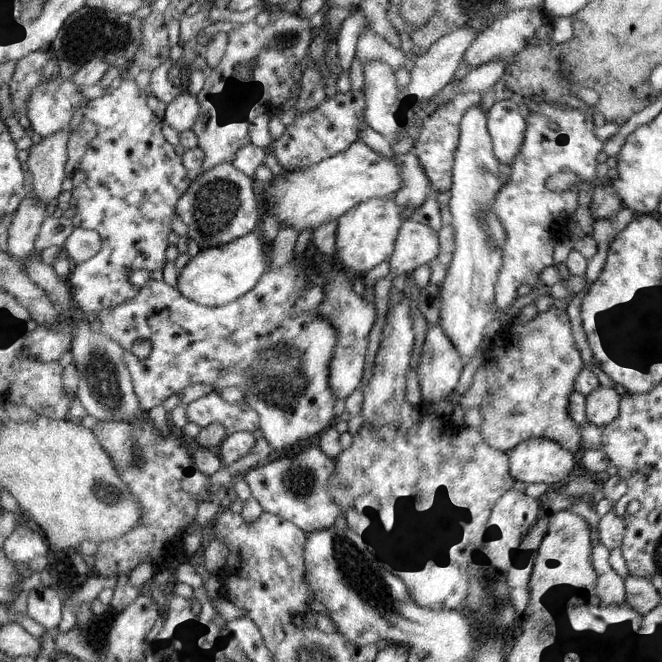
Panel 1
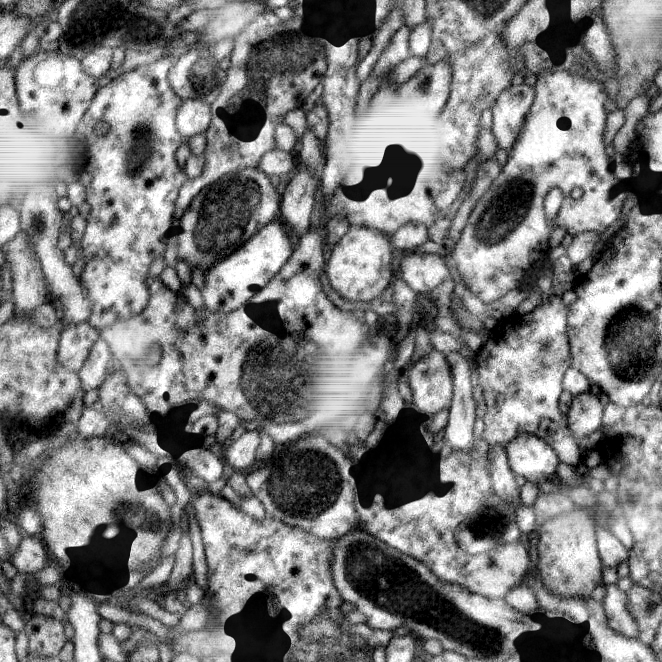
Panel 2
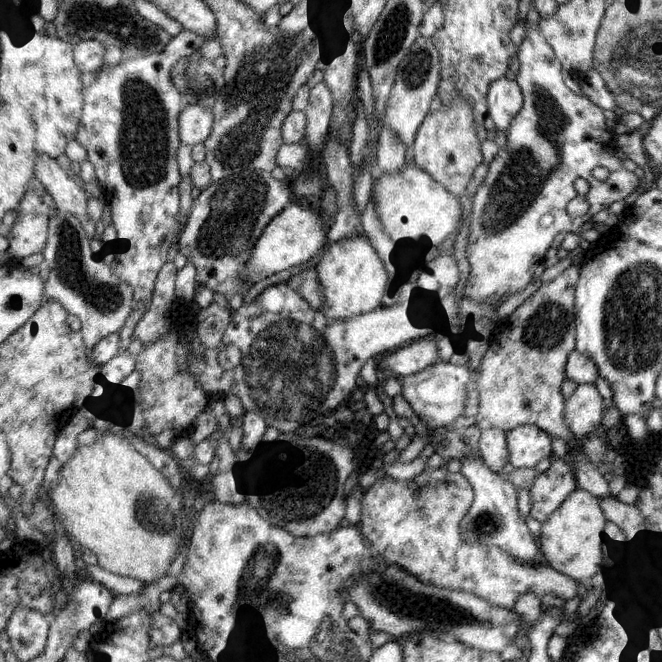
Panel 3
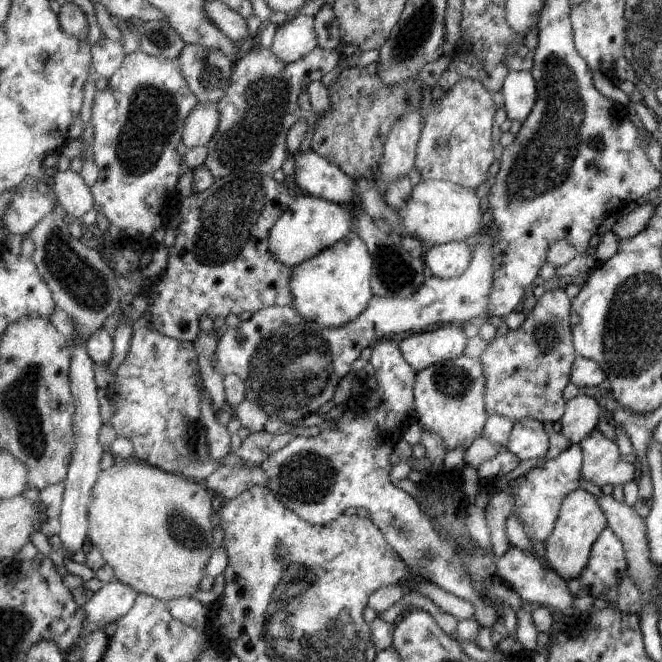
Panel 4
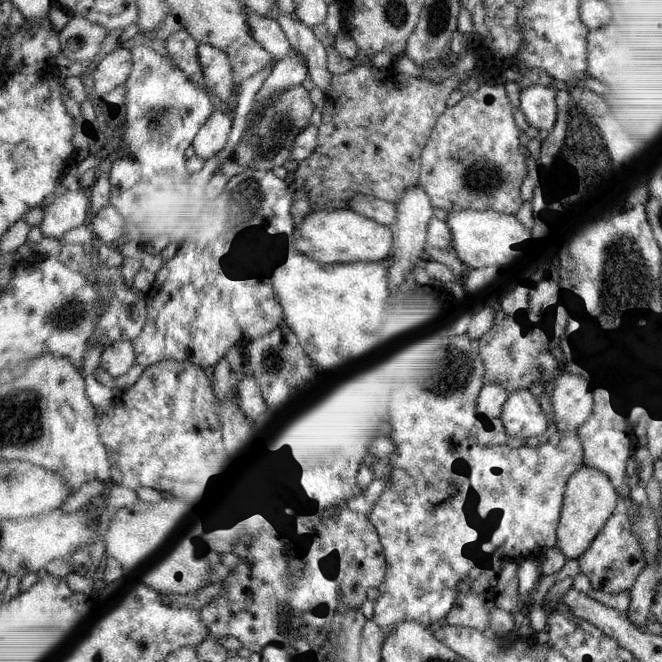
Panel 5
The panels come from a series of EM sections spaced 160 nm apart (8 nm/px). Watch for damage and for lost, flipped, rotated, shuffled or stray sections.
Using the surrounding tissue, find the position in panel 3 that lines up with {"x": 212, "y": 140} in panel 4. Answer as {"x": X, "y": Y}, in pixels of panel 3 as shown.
{"x": 211, "y": 140}

